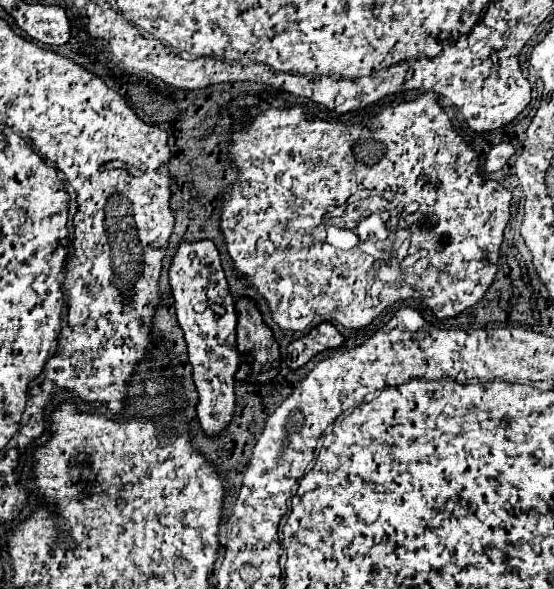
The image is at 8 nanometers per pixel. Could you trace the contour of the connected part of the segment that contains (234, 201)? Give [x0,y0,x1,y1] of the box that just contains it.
[220,94,512,331]

